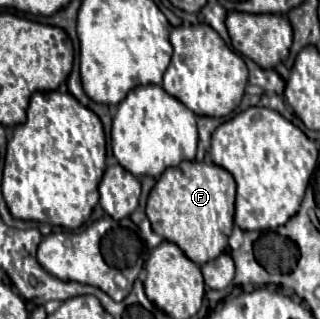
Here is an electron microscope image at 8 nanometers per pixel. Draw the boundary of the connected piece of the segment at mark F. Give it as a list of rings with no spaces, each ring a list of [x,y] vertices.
[[[183,161],[179,167],[169,167],[155,183],[149,199],[147,199],[147,219],[157,235],[165,241],[175,243],[193,263],[203,265],[207,261],[217,259],[227,249],[227,239],[233,229],[233,213],[235,213],[235,179],[229,171],[217,165],[199,163],[199,161]]]

